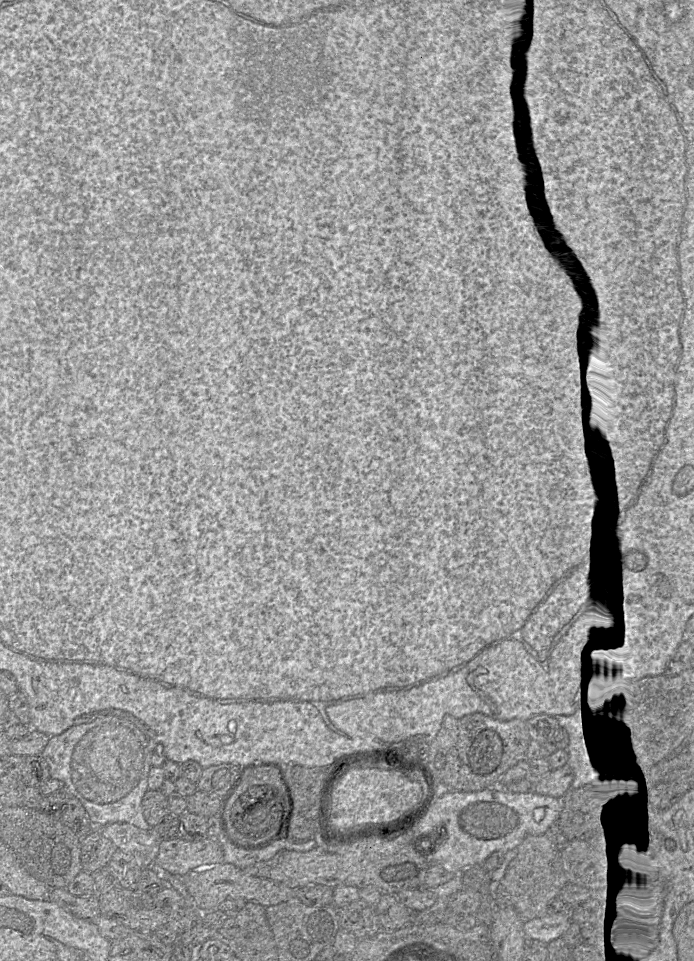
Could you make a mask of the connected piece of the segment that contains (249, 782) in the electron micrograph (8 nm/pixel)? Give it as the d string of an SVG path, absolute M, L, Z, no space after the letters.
M256 764L242 767L238 785L230 797L225 797L221 811L230 836L242 844L255 844L278 834L285 823L285 790L288 788L280 766Z

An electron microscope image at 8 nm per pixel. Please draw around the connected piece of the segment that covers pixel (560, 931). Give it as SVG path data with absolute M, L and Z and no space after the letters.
M571 912L547 914L541 918L524 921L524 933L527 939L549 944L562 938L572 922Z

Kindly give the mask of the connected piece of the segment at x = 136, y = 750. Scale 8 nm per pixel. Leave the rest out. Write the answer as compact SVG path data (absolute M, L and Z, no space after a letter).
M101 717L74 725L61 734L50 736L41 757L48 765L50 778L64 783L64 790L81 802L95 828L119 822L132 824L142 830L151 829L142 812L142 799L149 789L148 776L152 767L150 739L133 720Z

